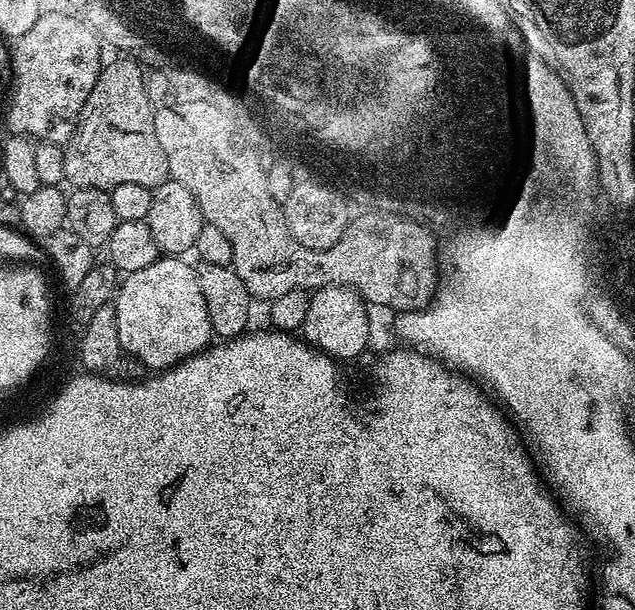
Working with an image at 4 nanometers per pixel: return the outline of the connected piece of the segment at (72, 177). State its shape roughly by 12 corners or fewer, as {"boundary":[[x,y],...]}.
{"boundary":[[104,63],[64,149],[66,183],[169,178],[147,76]]}

